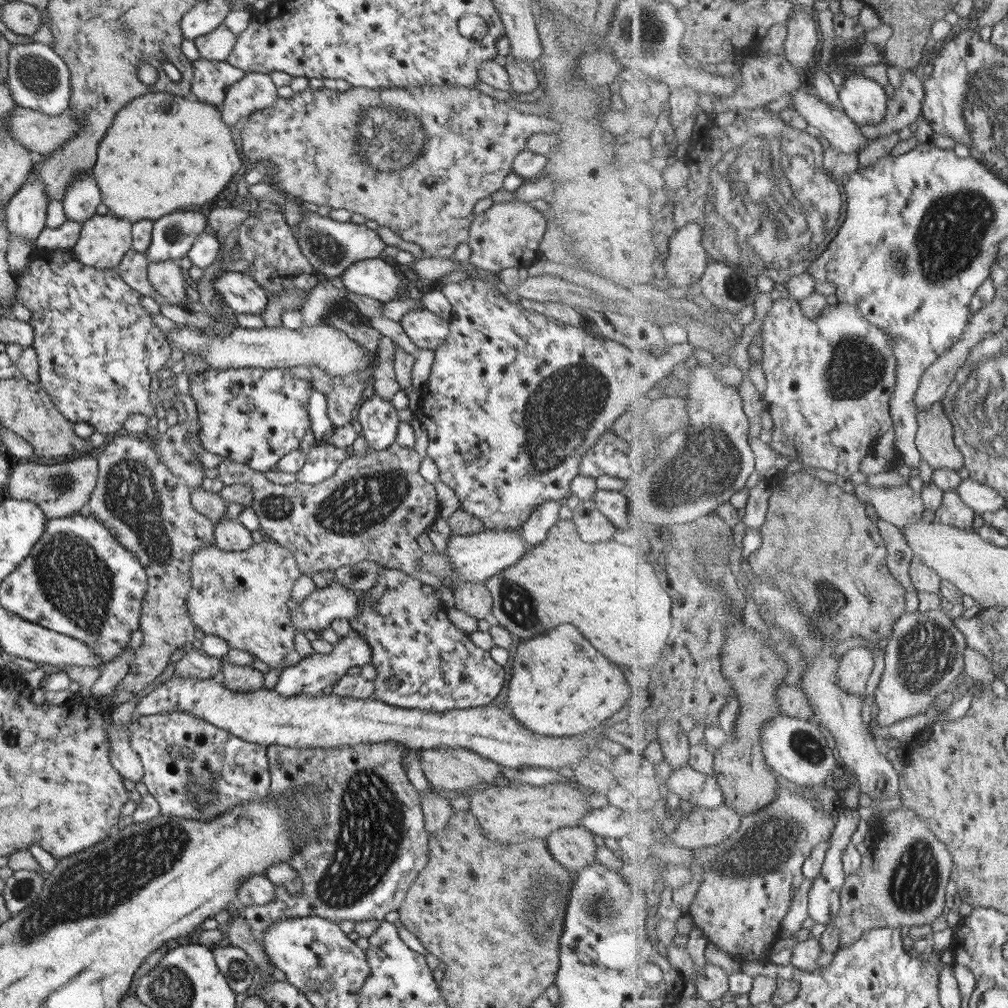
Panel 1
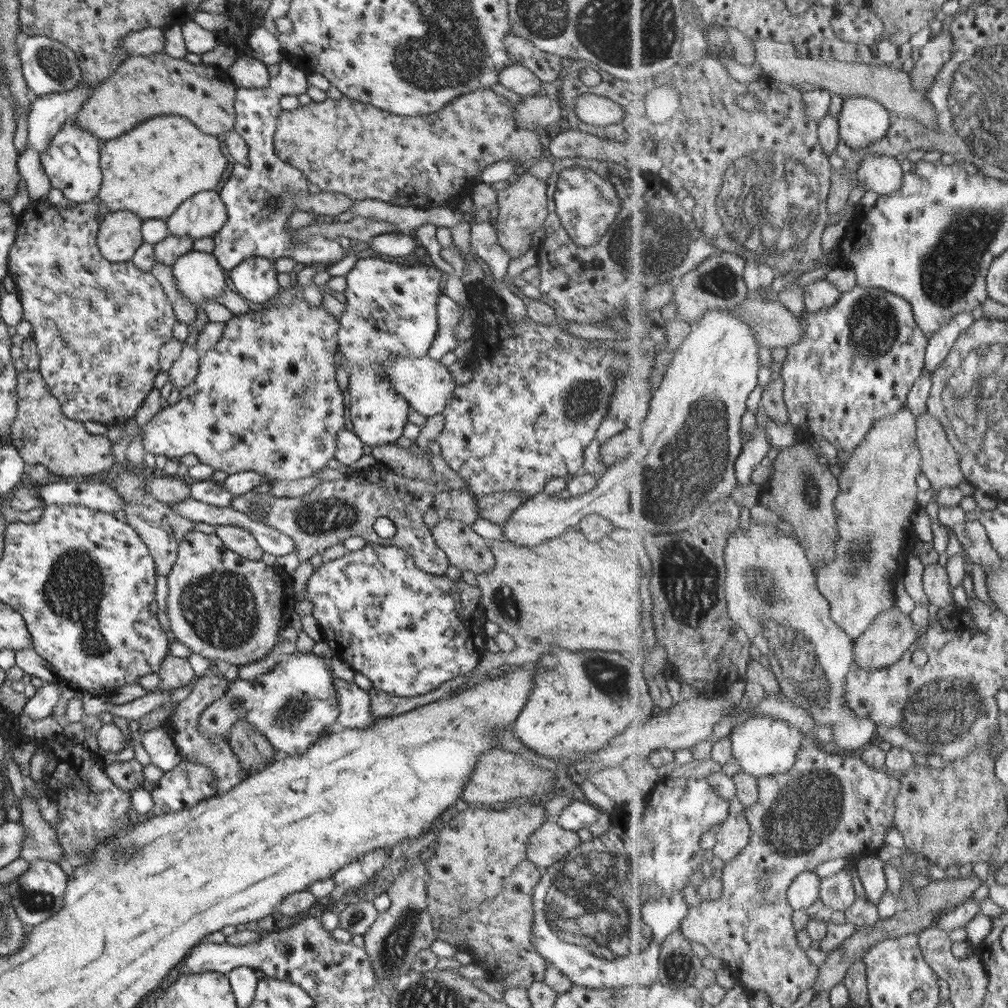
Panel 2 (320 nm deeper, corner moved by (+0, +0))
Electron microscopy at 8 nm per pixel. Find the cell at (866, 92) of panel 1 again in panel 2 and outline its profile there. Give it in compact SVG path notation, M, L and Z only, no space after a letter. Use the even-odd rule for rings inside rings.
M871 96L849 98L839 113L841 139L853 151L865 149L887 136L892 117L890 110Z

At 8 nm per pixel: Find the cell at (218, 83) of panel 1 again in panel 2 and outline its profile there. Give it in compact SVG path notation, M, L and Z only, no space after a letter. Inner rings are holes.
M247 55L239 56L225 73L236 90L267 87L269 80L266 65Z

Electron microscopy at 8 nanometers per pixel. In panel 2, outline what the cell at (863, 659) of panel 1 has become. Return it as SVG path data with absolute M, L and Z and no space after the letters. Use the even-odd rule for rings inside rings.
M891 609L881 616L855 641L854 653L863 670L879 670L899 662L918 639L918 626L901 610Z

